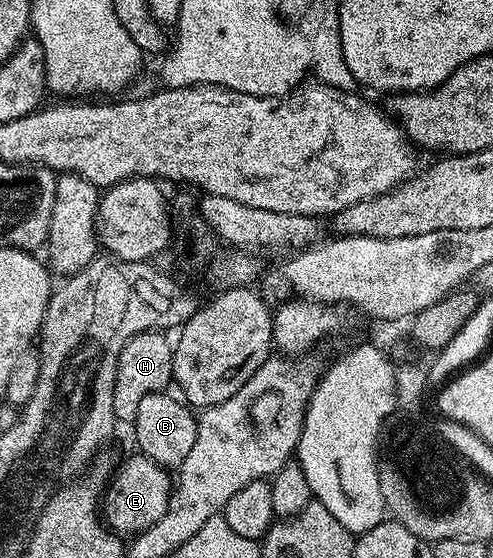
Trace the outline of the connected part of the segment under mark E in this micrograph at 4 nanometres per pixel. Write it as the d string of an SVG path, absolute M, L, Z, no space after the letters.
M132 452L132 455L114 470L108 484L102 494L103 521L109 530L121 536L135 536L162 520L168 498L172 494L174 478L165 467L154 464L154 460L150 460L145 454Z

